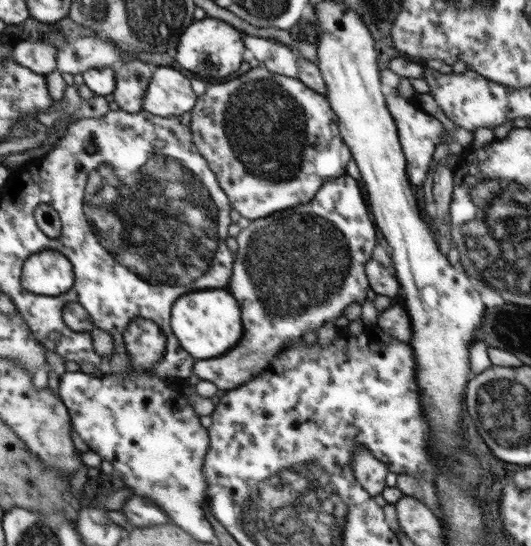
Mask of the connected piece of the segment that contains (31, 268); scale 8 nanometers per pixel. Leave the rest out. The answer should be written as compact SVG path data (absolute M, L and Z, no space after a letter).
M56 250L32 254L22 266L21 288L33 294L59 296L74 286L71 262Z

